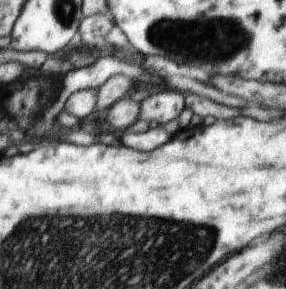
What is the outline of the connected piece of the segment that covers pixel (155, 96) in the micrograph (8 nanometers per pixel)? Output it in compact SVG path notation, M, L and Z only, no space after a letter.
M161 87L160 90L154 88L150 92L150 97L146 97L139 103L138 119L147 121L149 124L175 123L180 113L186 108L184 97L185 95L178 90L164 87Z

